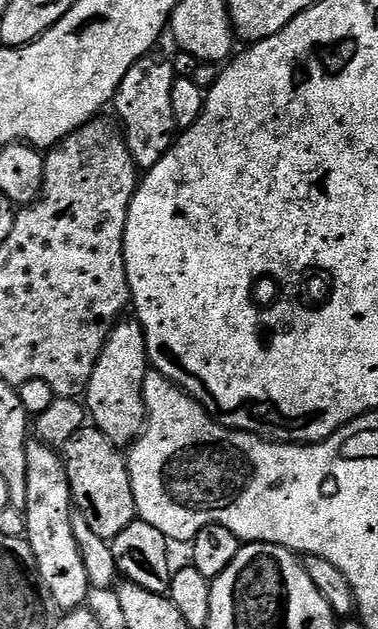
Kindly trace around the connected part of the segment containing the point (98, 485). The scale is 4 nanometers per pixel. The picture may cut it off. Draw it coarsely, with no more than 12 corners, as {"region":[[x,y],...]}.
{"region":[[94,425],[61,443],[72,507],[99,539],[136,521],[124,455]]}

